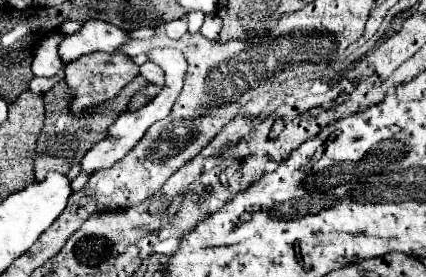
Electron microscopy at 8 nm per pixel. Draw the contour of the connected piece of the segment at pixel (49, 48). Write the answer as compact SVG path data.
M52 32L48 36L44 36L36 48L34 60L32 60L32 72L34 76L46 76L52 78L58 74L60 66L60 58L56 54L56 46L60 44L62 34L60 32Z

